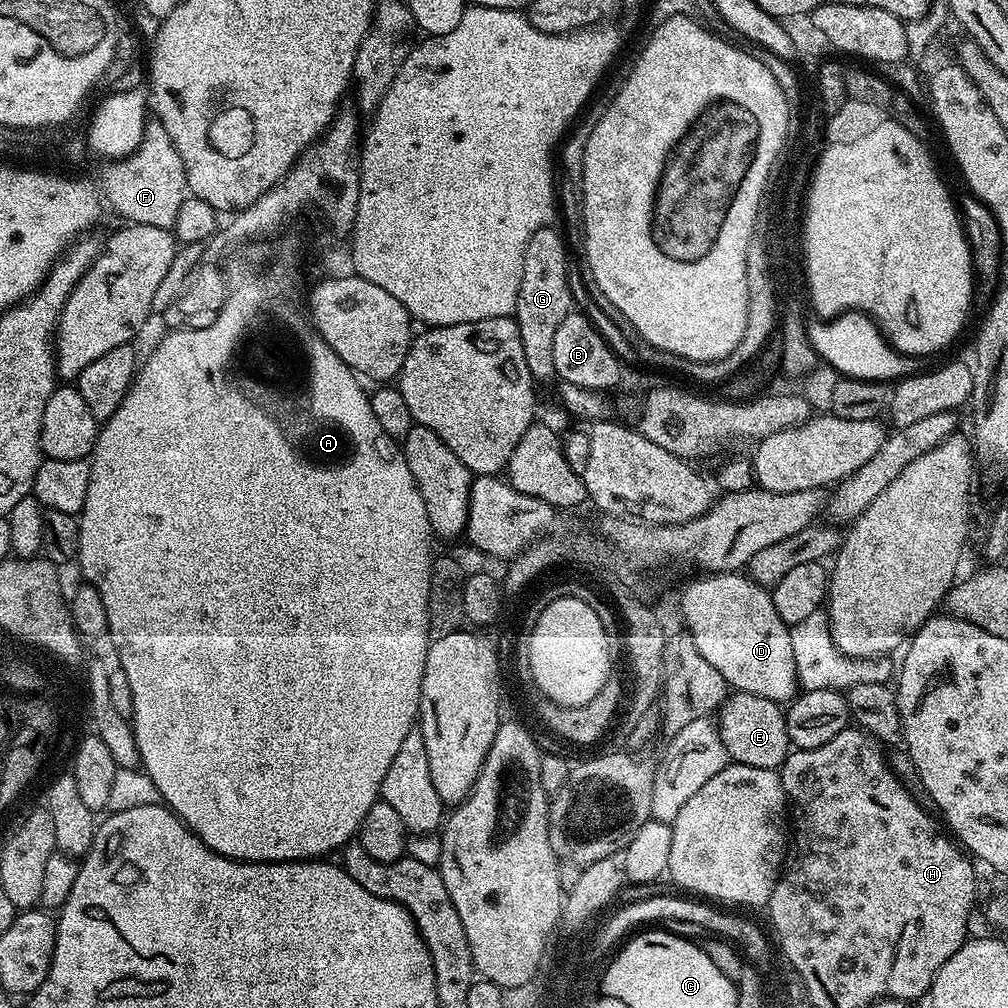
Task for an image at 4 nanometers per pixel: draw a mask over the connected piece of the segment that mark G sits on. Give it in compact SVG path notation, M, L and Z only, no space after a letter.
M539 228L530 238L530 242L526 242L526 254L522 262L522 286L518 286L518 302L514 313L518 334L522 334L526 366L530 366L530 374L540 382L556 376L554 334L558 331L562 318L566 318L566 314L574 308L570 286L567 284L570 259L564 249L566 240L554 228Z

